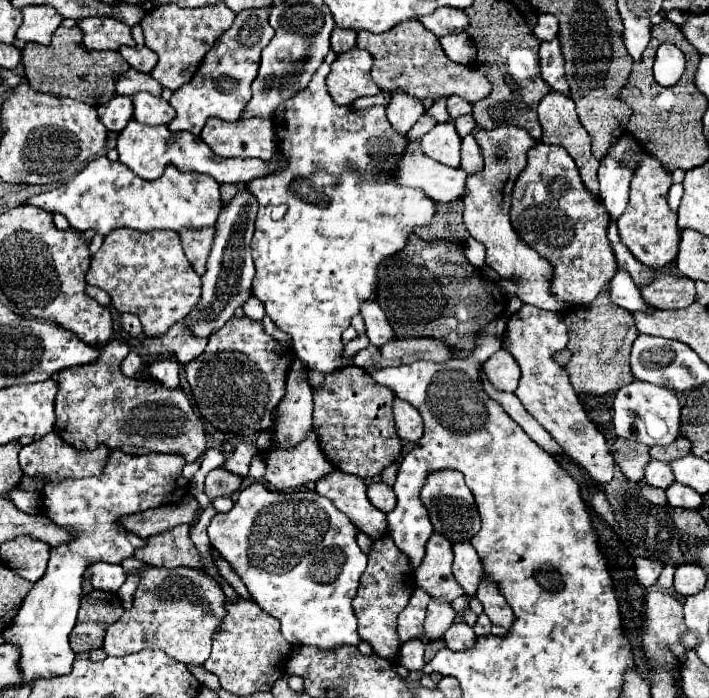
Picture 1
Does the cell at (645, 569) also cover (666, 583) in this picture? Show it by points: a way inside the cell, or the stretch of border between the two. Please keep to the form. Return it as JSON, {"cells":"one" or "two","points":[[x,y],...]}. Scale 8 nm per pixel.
{"cells":"two","points":[[656,588],[658,578],[660,577],[662,570],[664,569],[665,563]]}

